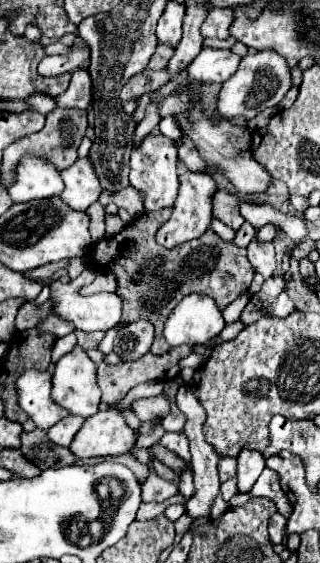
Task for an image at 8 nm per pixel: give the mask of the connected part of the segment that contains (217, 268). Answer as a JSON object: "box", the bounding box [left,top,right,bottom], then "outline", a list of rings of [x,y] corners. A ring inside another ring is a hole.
{"box":[88,209,254,355],"outline":[[[172,209],[144,213],[142,217],[126,225],[120,231],[120,235],[110,237],[108,241],[90,249],[90,255],[88,255],[90,265],[94,269],[106,271],[106,267],[110,265],[110,271],[116,277],[116,283],[118,283],[116,293],[122,299],[120,323],[148,319],[154,325],[156,341],[152,347],[152,355],[164,355],[170,351],[170,345],[166,343],[162,329],[168,315],[180,303],[182,297],[186,297],[188,293],[206,293],[214,297],[220,311],[224,311],[228,303],[232,303],[244,289],[250,287],[250,281],[254,277],[254,269],[250,267],[246,259],[246,249],[236,247],[234,243],[222,241],[212,229],[206,229],[202,237],[192,239],[184,245],[178,245],[172,251],[158,247],[158,243],[154,243],[154,235],[158,227],[170,217],[170,211]],[[106,253],[116,253],[116,257],[108,259]]]}

